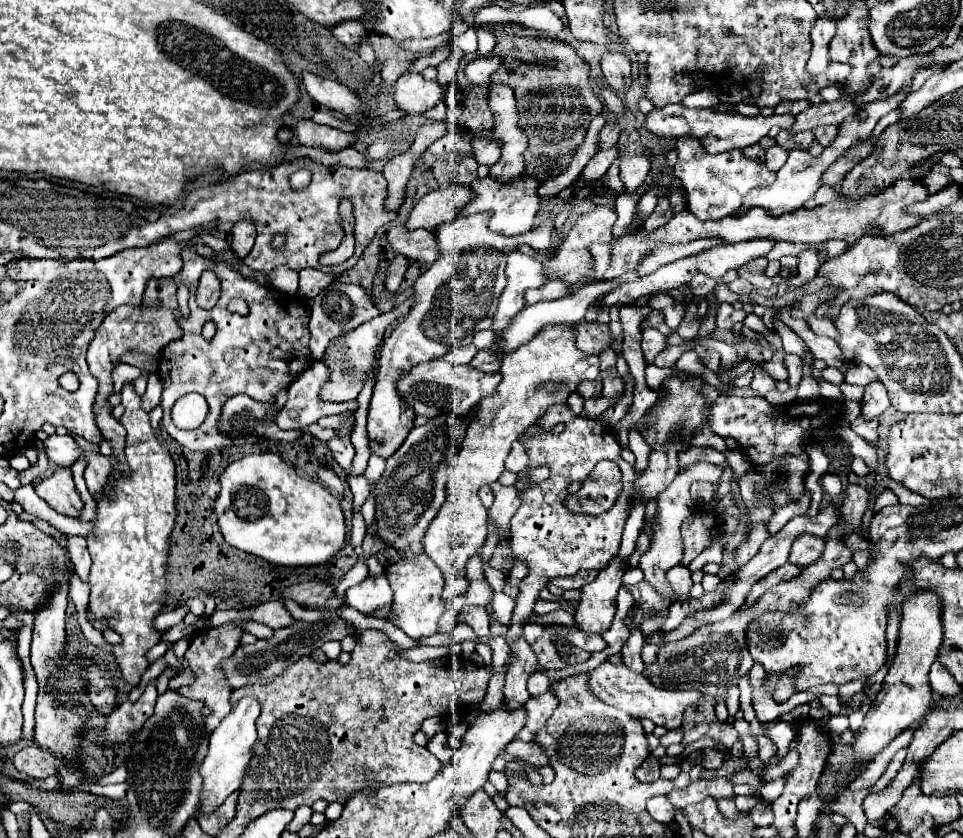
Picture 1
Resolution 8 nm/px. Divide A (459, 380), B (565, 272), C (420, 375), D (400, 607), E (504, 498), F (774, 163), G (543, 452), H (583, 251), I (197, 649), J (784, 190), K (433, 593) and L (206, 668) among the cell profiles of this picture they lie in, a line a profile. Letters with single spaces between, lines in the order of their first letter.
A C
B H
D K
E
F
G
I L
J

